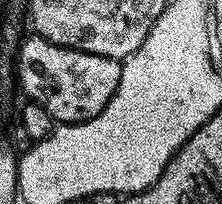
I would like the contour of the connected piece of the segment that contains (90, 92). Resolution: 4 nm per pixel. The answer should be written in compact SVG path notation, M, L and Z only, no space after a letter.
M37 35L23 40L16 60L18 81L23 91L33 104L42 105L58 125L79 125L96 119L96 115L103 113L116 95L122 78L123 62L65 49Z

